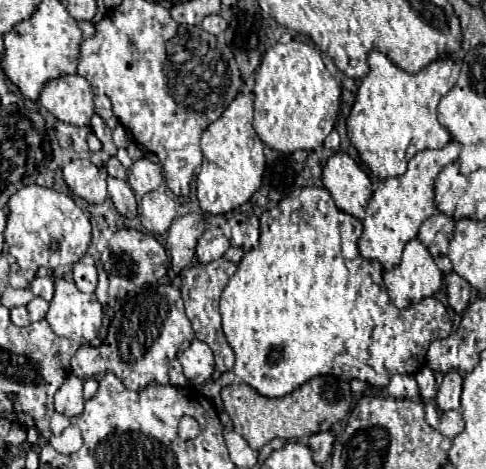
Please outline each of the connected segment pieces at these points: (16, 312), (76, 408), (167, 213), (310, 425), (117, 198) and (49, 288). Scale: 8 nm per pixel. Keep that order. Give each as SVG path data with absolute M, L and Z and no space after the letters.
M13 307L11 309L11 321L17 325L17 327L25 327L29 323L29 313L25 307Z
M73 373L63 381L55 395L55 411L65 417L79 417L83 411L83 381Z
M151 191L145 197L141 197L139 217L141 217L141 225L149 233L161 235L169 229L171 221L177 217L175 201L165 191Z
M321 375L321 377L313 377L293 393L277 399L259 395L247 383L233 383L223 387L221 399L225 411L233 419L235 431L245 437L249 447L261 449L265 443L269 443L275 437L295 441L303 435L313 435L317 431L331 429L337 421L341 421L349 413L353 395L347 381L337 379L333 375Z
M109 177L107 185L109 185L109 195L111 195L117 211L127 219L135 219L137 217L137 197L135 197L133 189L127 185L127 181Z
M39 273L29 287L37 297L43 297L45 301L53 299L53 279L47 273Z

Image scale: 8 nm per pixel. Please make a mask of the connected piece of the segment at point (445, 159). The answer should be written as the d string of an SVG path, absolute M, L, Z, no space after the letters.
M453 139L443 149L425 149L409 159L409 167L399 177L389 177L377 181L373 197L367 205L367 215L363 219L363 237L359 241L359 251L367 259L377 259L383 269L393 269L401 261L405 245L417 237L421 223L431 217L435 207L435 179L439 171L459 157L461 145Z

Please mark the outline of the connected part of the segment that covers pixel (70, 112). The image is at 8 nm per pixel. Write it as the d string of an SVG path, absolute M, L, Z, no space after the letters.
M67 75L55 81L49 81L39 97L39 103L57 117L61 123L75 127L89 125L93 109L93 91L81 75Z

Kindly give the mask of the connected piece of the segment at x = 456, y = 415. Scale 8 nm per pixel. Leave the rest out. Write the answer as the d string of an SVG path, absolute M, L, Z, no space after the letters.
M445 411L441 413L441 425L439 425L439 431L453 439L455 435L459 435L463 431L463 417L461 417L461 411Z

